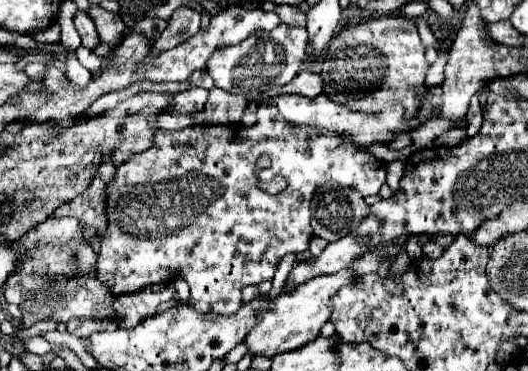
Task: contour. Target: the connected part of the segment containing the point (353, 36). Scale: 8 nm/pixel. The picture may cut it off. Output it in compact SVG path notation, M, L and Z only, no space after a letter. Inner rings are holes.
M381 16L375 20L349 26L339 32L321 58L321 76L325 84L347 82L375 82L387 90L387 102L403 102L407 116L415 116L425 96L425 46L419 38L417 26L405 16ZM405 28L405 30L399 30Z

